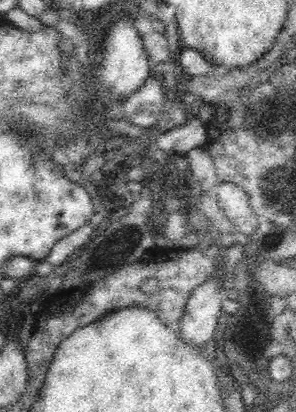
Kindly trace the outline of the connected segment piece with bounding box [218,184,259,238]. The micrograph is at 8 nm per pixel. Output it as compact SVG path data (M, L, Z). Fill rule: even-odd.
M220 184L218 202L230 222L236 224L238 232L247 234L248 238L256 232L259 217L252 211L248 196L242 188L236 184Z

